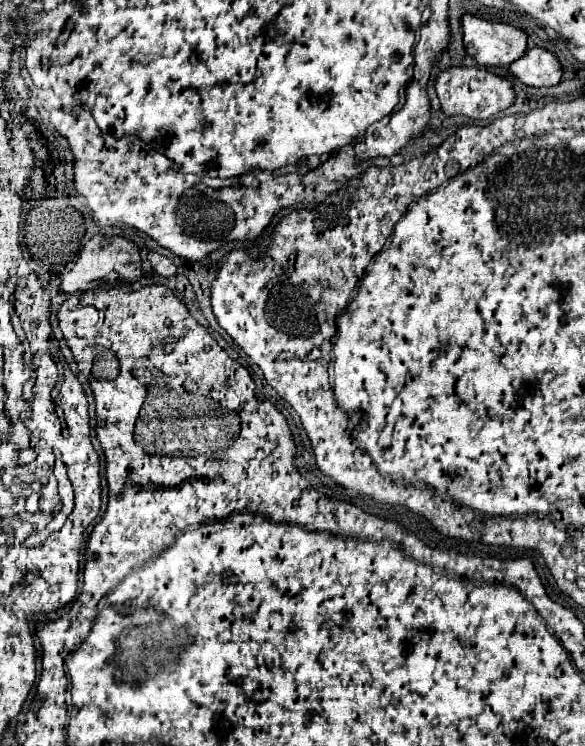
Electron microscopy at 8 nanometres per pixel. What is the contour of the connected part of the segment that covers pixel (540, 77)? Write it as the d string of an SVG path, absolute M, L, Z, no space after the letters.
M528 47L528 51L524 51L524 55L516 59L516 63L510 63L506 69L512 77L530 87L552 87L562 77L558 59L542 47Z

